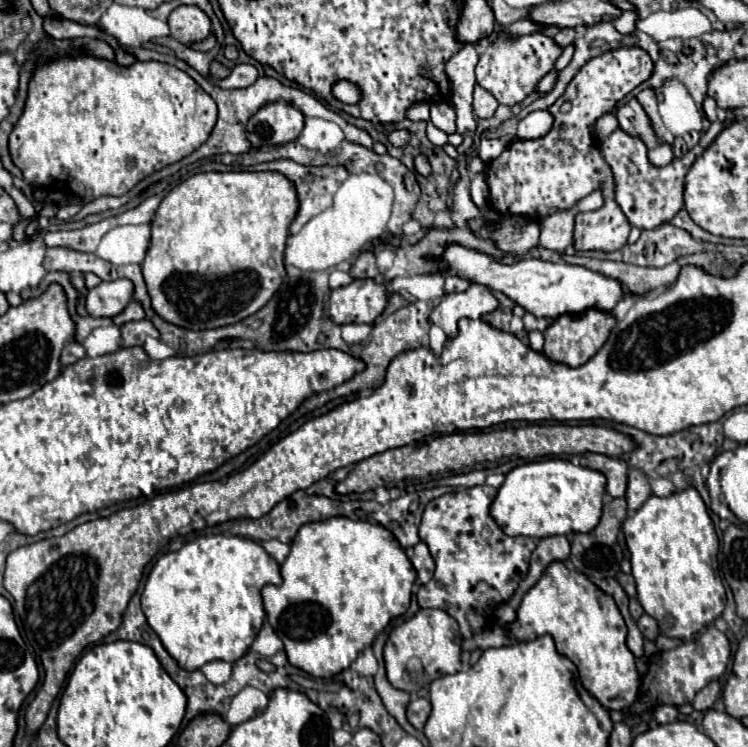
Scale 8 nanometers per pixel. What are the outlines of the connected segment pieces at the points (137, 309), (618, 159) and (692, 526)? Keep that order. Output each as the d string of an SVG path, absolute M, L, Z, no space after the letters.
M131 300L129 306L125 308L125 312L121 312L119 316L115 316L113 322L115 322L115 324L125 324L125 322L131 322L131 320L143 320L143 318L145 318L143 306L141 306L139 302Z
M615 130L607 140L599 144L599 150L607 164L613 168L615 174L615 198L625 216L633 226L639 226L641 230L657 228L663 222L669 222L681 208L683 208L683 180L695 158L705 150L705 146L695 146L691 152L687 152L683 158L673 160L671 164L663 168L655 168L647 160L647 148L639 138L633 138L625 134L623 130Z
M695 488L677 490L665 498L651 494L649 500L623 522L623 534L631 552L633 578L637 582L637 594L643 610L657 620L661 634L691 640L703 626L711 624L717 616L721 616L725 608L725 588L719 578L717 568L717 550L719 538L715 534L715 526L707 508Z

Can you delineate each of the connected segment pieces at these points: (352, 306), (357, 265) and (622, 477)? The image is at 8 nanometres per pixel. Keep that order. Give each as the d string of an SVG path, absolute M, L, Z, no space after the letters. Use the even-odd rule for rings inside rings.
M353 280L349 286L337 288L329 298L329 316L335 324L371 324L387 306L387 284L375 280Z
M365 250L357 256L357 260L353 262L349 274L353 278L377 278L377 264L375 264L375 254Z
M585 452L585 454L579 456L579 460L581 460L581 466L597 470L607 478L607 492L613 498L625 496L627 464L621 458L611 458L611 456L595 454L595 452Z

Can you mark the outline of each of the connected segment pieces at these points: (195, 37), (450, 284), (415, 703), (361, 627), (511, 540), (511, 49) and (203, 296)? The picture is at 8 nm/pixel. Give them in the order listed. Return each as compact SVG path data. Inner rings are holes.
M179 6L169 16L171 36L181 44L201 42L211 32L211 20L199 6Z
M447 276L447 280L445 280L445 292L449 294L449 292L463 292L463 290L467 290L469 288L469 282L467 280L463 280L463 278L459 278L459 276Z
M415 698L415 700L411 700L411 704L407 708L407 718L417 730L423 730L425 722L429 718L429 712L431 712L429 700L427 698Z
M333 516L299 528L295 540L291 542L291 552L281 564L281 578L281 586L265 586L261 590L271 628L283 640L287 658L293 666L303 668L315 678L333 678L335 674L347 670L357 654L369 646L393 618L401 616L409 608L417 572L403 548L381 524Z
M485 484L443 494L443 496L439 496L439 498L435 498L427 504L427 508L423 512L421 526L419 526L419 536L429 546L429 552L431 552L435 566L437 566L433 578L425 586L421 586L419 592L417 592L419 606L421 608L445 610L449 616L453 616L459 622L459 630L461 630L463 638L471 638L477 632L481 632L483 626L487 626L493 620L495 606L511 600L519 582L527 576L529 556L535 550L533 538L529 538L529 536L507 536L495 524L495 520L489 514L489 506L495 500L495 496L497 496L497 488L491 488L491 486L485 486ZM483 526L491 528L491 532L493 532L493 536L489 540L485 540L481 536Z
M543 32L519 36L515 40L507 40L507 36L501 34L495 42L488 42L485 39L485 44L485 51L483 56L480 56L475 69L476 81L479 86L489 90L499 104L505 106L519 104L529 94L533 94L539 80L555 68L555 62L563 52L563 48Z
M201 172L181 182L163 198L151 222L151 246L143 260L143 278L155 312L171 324L209 330L241 322L261 310L285 278L283 250L297 210L295 184L279 172Z

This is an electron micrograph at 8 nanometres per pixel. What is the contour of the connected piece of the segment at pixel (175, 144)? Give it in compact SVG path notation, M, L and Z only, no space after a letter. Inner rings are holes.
M81 54L79 58L65 56L61 60L53 60L51 64L41 66L41 68L35 70L35 76L29 82L29 96L27 96L25 110L23 110L19 122L15 124L15 128L13 128L11 136L9 136L9 152L11 152L11 158L13 158L15 166L21 168L23 178L33 188L37 188L37 190L43 188L47 192L67 192L67 194L71 192L71 194L81 196L81 200L91 202L91 200L95 200L99 196L123 196L137 182L143 180L139 176L149 176L155 170L161 170L163 166L179 162L181 158L189 156L195 148L199 148L199 144L203 144L203 140L207 140L207 136L211 134L211 128L215 126L216 121L217 105L215 100L211 100L211 96L207 96L207 92L204 92L203 88L199 88L199 84L195 84L195 80L191 80L191 76L177 70L175 66L161 64L161 62L135 62L135 64L123 68L123 66L117 66L115 62L97 60L97 58L89 56L89 54Z

